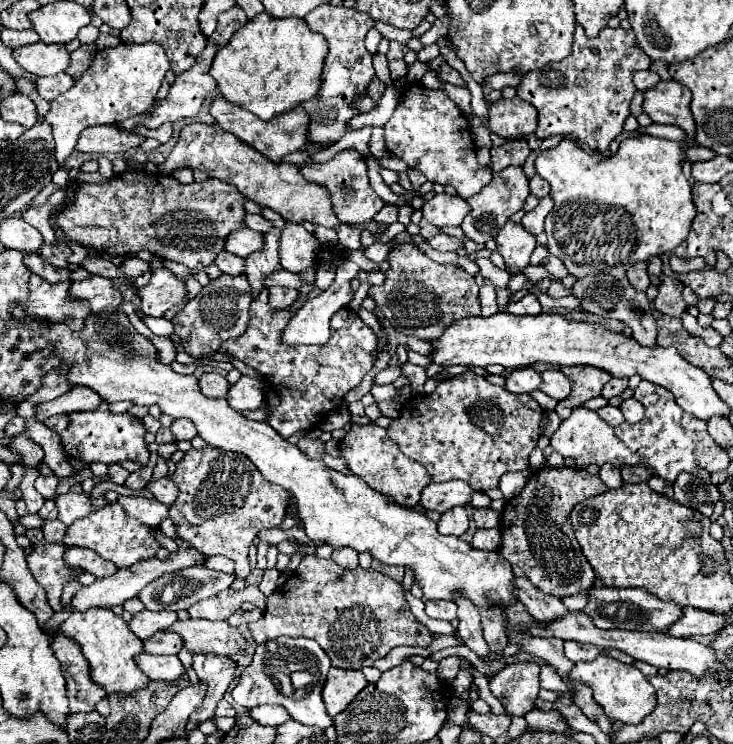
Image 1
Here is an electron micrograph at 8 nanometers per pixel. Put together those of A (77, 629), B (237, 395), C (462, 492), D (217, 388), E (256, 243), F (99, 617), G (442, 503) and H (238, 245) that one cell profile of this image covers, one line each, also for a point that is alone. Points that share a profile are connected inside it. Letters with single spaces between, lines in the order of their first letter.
A F
B
C G
D
E H

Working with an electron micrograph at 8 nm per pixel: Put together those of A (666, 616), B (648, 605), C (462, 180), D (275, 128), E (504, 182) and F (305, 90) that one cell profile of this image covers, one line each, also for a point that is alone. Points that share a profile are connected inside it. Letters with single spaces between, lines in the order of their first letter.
A B
C
D
E
F

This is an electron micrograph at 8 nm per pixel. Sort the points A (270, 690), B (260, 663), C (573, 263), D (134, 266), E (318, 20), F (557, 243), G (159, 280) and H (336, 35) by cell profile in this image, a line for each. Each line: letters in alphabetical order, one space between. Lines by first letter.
A B
C F
D
E H
G

